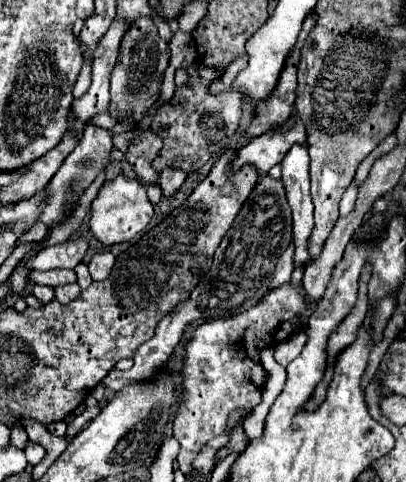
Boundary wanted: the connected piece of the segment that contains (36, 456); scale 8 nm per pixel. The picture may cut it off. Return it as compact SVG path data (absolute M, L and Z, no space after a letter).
M27 442L27 446L25 446L25 454L27 454L27 462L29 462L31 466L35 466L35 464L39 464L39 462L43 460L43 456L45 456L45 448L39 446L39 444L35 444L35 442Z

